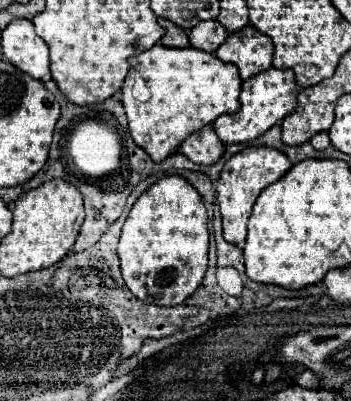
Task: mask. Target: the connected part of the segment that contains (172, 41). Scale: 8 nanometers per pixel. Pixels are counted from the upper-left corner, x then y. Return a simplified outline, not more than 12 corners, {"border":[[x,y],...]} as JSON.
{"border":[[158,18],[160,26],[166,30],[162,46],[186,48],[186,30],[176,24]]}

